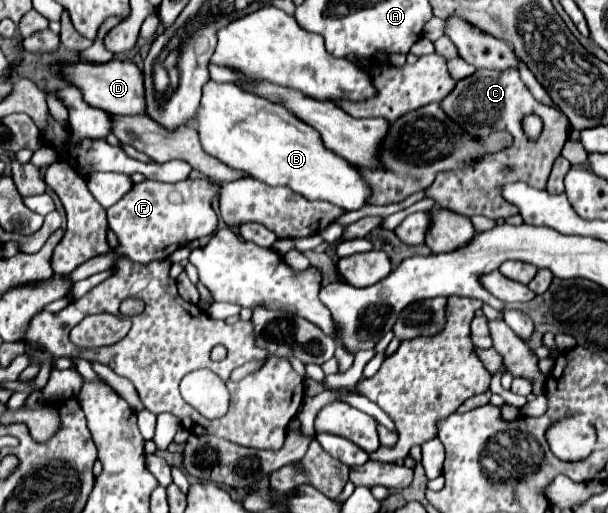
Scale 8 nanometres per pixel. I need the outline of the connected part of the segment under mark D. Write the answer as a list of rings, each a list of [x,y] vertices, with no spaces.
[[[77,61],[65,67],[65,77],[83,91],[83,99],[113,115],[145,115],[145,85],[143,73],[131,61],[107,61],[107,63],[87,63]]]

